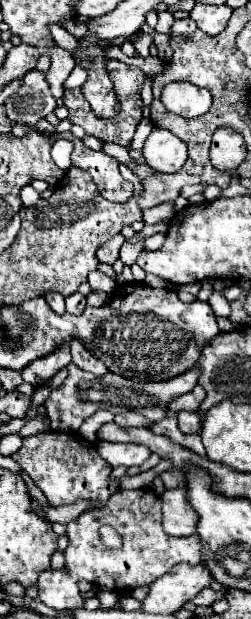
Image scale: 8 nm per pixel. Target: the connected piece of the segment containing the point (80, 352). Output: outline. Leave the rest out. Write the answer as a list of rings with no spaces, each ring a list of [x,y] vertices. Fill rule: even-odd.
[[[72,340],[70,350],[72,350],[72,362],[74,362],[78,368],[88,370],[88,372],[92,372],[92,374],[96,374],[96,376],[104,376],[104,374],[108,372],[108,368],[106,368],[100,360],[96,360],[78,340]]]

